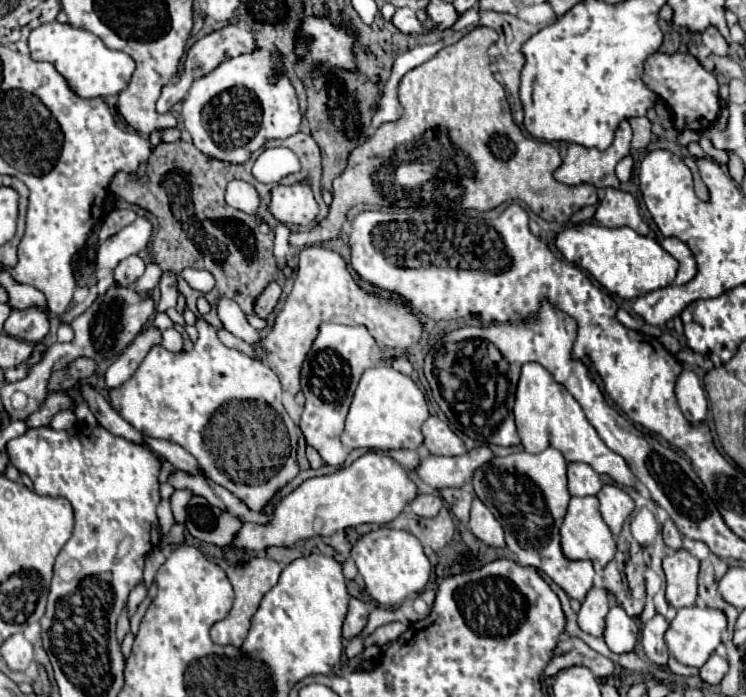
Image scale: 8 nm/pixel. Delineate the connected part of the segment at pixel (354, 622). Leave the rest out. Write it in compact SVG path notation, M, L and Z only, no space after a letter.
M350 598L350 608L348 608L348 614L346 614L346 620L344 620L344 628L342 628L344 638L360 636L366 622L368 622L366 604L358 598Z

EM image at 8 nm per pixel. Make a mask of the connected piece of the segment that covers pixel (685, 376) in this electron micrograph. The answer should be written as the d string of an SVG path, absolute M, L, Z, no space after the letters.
M684 370L676 382L676 398L682 414L690 422L690 426L700 426L708 414L708 400L704 396L704 388L698 376L692 370Z

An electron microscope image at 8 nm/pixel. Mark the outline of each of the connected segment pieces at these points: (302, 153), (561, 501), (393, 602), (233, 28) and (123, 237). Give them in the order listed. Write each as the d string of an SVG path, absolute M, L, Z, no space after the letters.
M298 132L298 134L290 136L290 138L284 138L284 140L270 140L262 150L274 148L274 146L290 148L300 158L300 162L302 162L302 172L290 174L284 180L280 180L278 184L290 186L290 184L298 184L298 182L308 182L312 192L314 192L314 198L318 200L322 216L326 216L328 206L324 204L322 196L320 196L320 150L318 150L318 144L314 142L314 138L310 134Z
M546 448L540 454L514 452L504 458L496 456L476 468L472 486L478 500L502 524L506 544L514 554L518 554L518 562L546 572L570 598L584 602L588 590L594 586L592 562L568 560L560 550L558 528L570 502L566 466L562 452L556 448Z
M380 528L362 536L352 548L350 556L358 566L358 572L366 584L366 592L378 606L388 610L396 610L410 596L420 594L428 584L432 570L430 560L426 558L418 538L410 532L394 528Z
M228 24L228 26L224 26L224 28L220 28L220 30L212 32L212 34L206 34L204 38L200 38L200 40L198 40L198 42L186 52L184 70L182 70L178 82L176 82L174 86L170 86L170 88L168 88L168 86L162 88L162 96L158 98L156 110L158 110L158 112L168 112L174 104L182 102L182 98L184 98L186 92L190 90L192 82L198 80L198 78L202 78L202 76L206 76L208 72L212 72L220 62L228 60L228 58L230 58L230 52L232 52L232 56L240 56L240 54L252 52L254 48L256 48L256 44L254 44L254 36L252 36L248 30L242 30L242 28L236 26L236 24Z
M138 216L130 226L122 228L118 234L104 240L96 254L96 266L110 268L110 270L103 270L102 274L96 271L97 279L106 277L113 271L112 268L116 268L118 262L122 262L124 258L144 250L150 238L152 238L152 222L144 216Z

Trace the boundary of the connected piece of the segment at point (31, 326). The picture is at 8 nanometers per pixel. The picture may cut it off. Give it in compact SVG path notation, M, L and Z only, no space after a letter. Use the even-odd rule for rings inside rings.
M30 306L24 310L12 308L10 316L4 322L4 334L38 344L50 332L48 314L42 308Z

